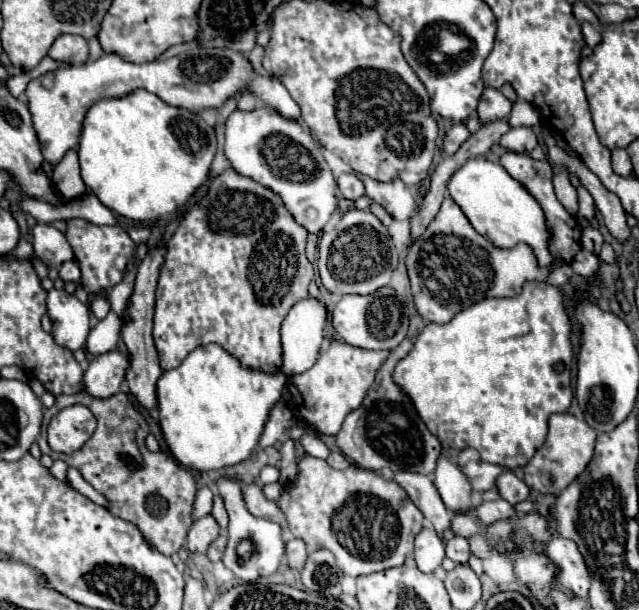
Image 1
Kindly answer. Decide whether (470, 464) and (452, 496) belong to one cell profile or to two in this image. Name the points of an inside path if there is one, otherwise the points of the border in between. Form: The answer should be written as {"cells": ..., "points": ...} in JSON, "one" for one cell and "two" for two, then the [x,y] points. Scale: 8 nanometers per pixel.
{"cells":"two","points":[[454,461],[459,465],[459,468],[463,471],[464,477],[467,477],[467,480],[471,485],[472,493],[474,495]]}

